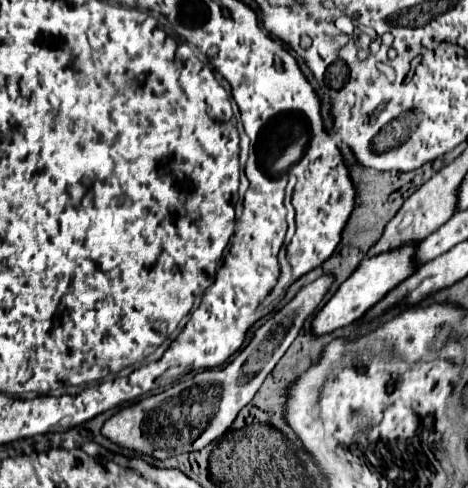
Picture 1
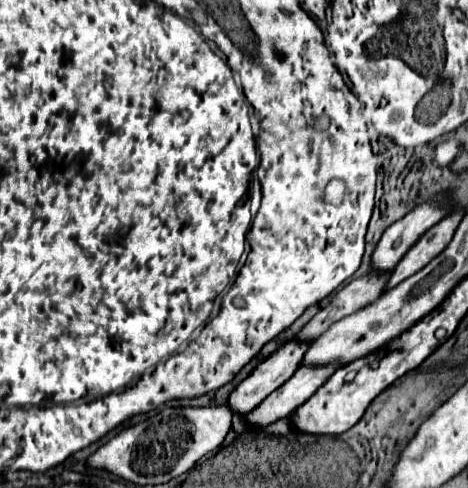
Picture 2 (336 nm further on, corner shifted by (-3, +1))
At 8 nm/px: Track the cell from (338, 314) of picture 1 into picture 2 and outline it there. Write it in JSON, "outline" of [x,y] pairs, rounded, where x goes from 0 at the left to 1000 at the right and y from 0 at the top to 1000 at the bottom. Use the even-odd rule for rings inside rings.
{"outline":[[[615,699],[603,707],[491,805],[491,838],[513,850],[534,846],[547,830],[556,830],[556,822],[564,822],[581,801],[590,801],[632,764],[632,752],[641,748],[654,719],[658,703]]]}

